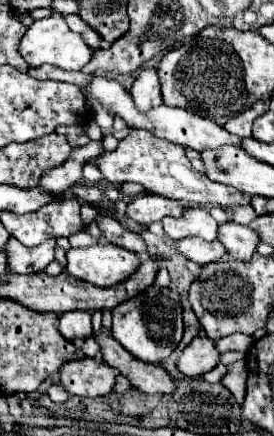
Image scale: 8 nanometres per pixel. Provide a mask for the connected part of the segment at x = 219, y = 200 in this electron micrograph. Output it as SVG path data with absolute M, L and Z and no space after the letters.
M132 129L128 133L128 137L120 139L118 147L114 151L108 151L100 157L90 159L90 163L94 163L100 171L102 177L110 183L140 183L144 187L144 193L152 193L152 195L164 195L168 199L178 199L178 201L190 201L196 205L206 205L206 203L214 203L214 205L246 205L248 199L242 197L240 191L222 185L222 183L214 183L210 179L206 179L206 175L200 175L198 171L192 169L190 161L186 155L182 155L182 147L178 147L176 143L170 143L166 139L158 139L156 135L150 135L150 131L144 129Z

